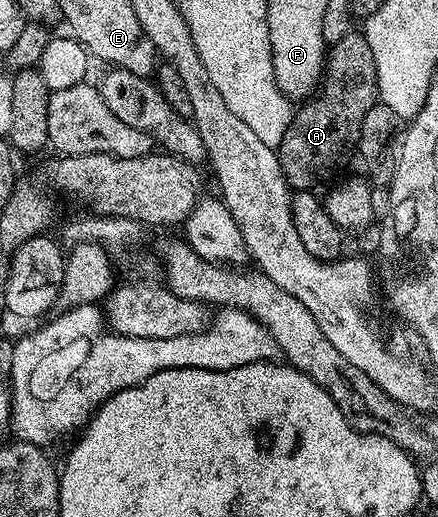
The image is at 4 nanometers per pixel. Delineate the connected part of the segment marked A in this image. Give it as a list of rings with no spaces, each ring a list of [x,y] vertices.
[[[351,29],[328,48],[319,90],[294,110],[287,133],[283,133],[283,141],[275,148],[290,188],[297,191],[316,188],[316,183],[323,182],[340,165],[344,155],[354,154],[363,117],[367,117],[367,109],[378,99],[371,45],[362,32],[360,35],[357,29]]]

